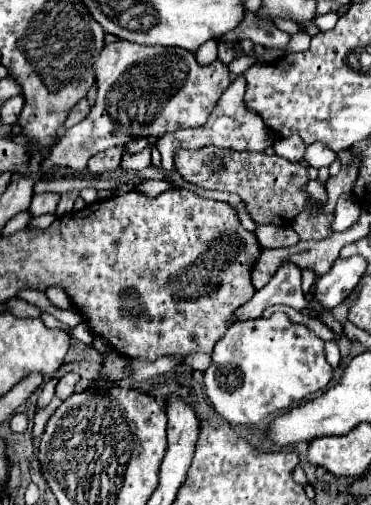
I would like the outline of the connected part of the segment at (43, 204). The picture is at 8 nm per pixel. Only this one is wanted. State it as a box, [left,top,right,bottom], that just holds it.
[28,194,60,216]

